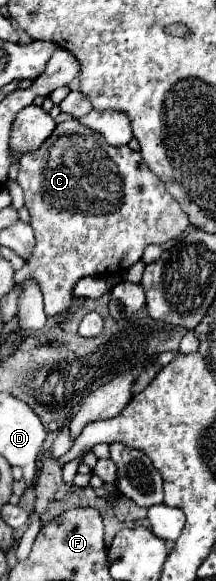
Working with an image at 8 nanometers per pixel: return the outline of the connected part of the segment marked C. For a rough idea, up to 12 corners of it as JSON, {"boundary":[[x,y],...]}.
{"boundary":[[76,119],[20,159],[48,317],[190,225]]}

